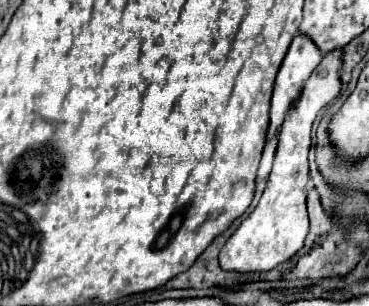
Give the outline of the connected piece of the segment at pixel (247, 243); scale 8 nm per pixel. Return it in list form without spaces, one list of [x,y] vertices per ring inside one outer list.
[[[333,50],[323,54],[323,60],[319,62],[319,66],[313,70],[311,78],[307,78],[299,98],[291,104],[291,110],[279,130],[279,146],[275,152],[275,162],[273,162],[273,170],[269,174],[265,192],[259,200],[259,204],[255,206],[255,210],[239,224],[239,228],[231,234],[231,238],[225,242],[225,246],[221,248],[219,254],[219,262],[223,266],[223,270],[235,270],[235,272],[261,272],[261,270],[271,270],[277,264],[287,262],[291,256],[297,254],[297,250],[303,246],[307,234],[309,234],[309,214],[307,214],[307,182],[309,182],[309,150],[311,150],[311,126],[319,114],[319,110],[323,110],[327,104],[331,104],[339,92],[341,92],[341,74],[343,68],[343,50]]]

